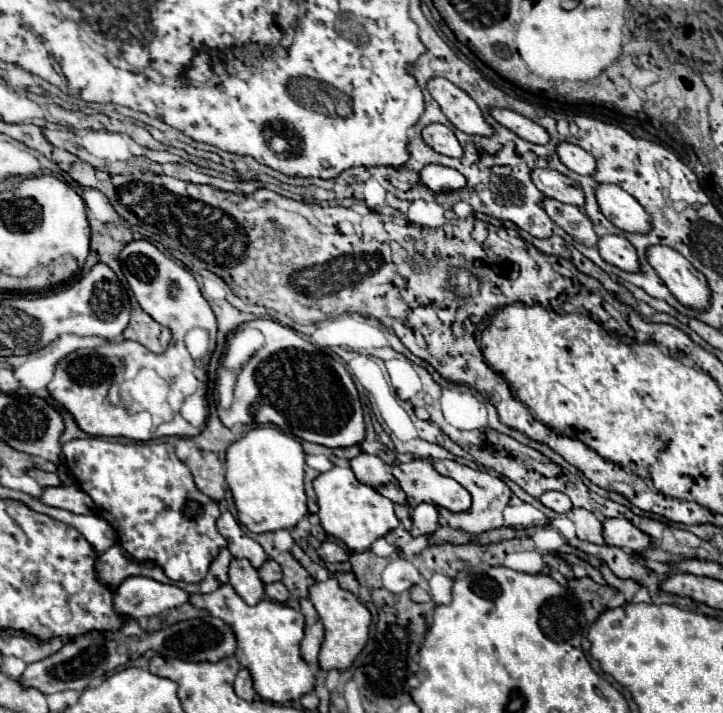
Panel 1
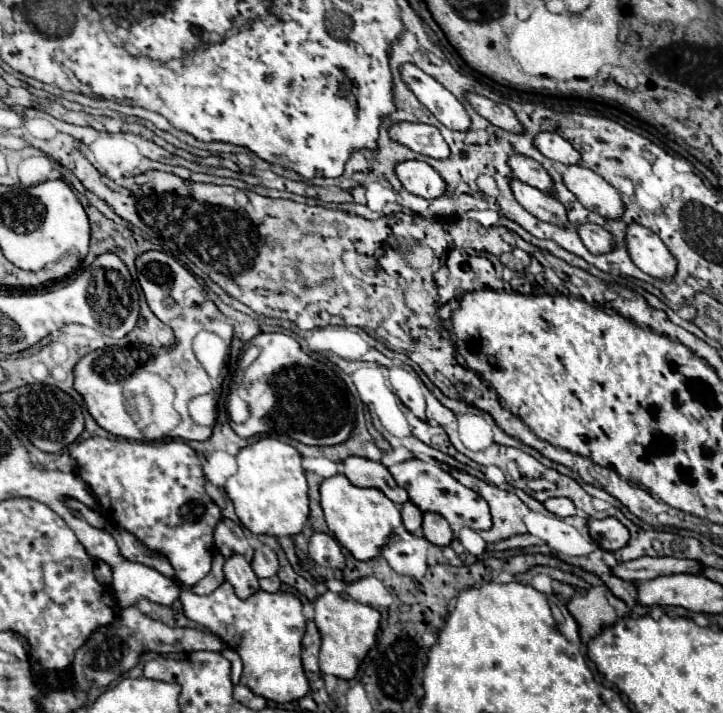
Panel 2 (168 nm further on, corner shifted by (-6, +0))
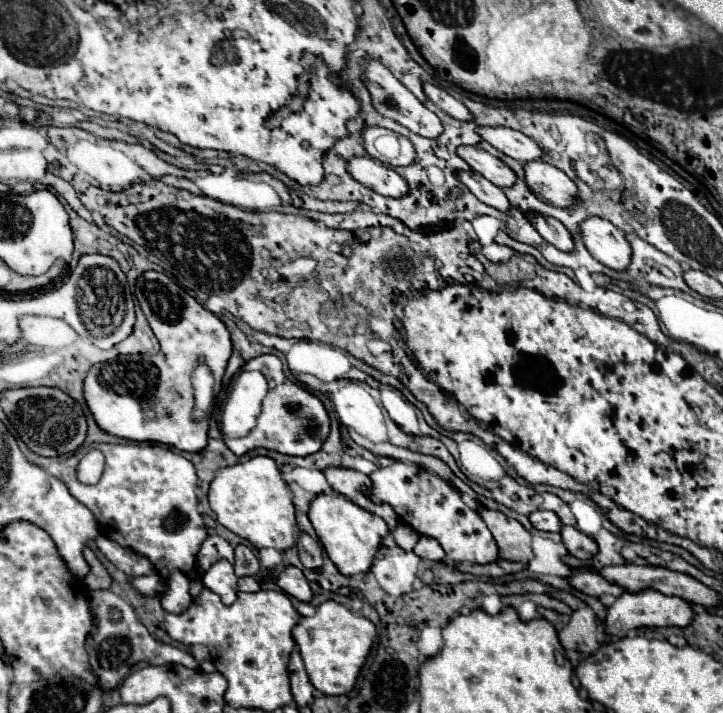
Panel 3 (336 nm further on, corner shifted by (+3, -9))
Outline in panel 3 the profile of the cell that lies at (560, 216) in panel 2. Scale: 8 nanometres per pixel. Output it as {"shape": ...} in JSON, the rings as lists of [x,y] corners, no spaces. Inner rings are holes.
{"shape":[[[459,170],[459,172],[455,172],[455,176],[457,176],[459,182],[465,184],[465,186],[469,188],[469,192],[471,192],[475,198],[479,198],[483,204],[487,204],[487,206],[491,206],[491,208],[497,208],[497,210],[501,210],[501,212],[509,210],[509,200],[505,198],[503,190],[501,190],[499,186],[491,184],[489,180],[485,180],[481,174]]]}

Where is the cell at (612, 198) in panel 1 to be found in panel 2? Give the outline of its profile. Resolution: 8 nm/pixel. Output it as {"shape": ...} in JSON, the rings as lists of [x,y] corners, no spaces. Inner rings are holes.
{"shape":[[[572,165],[562,173],[562,179],[586,209],[596,211],[606,219],[620,219],[620,215],[624,215],[626,203],[622,201],[620,191],[600,179],[594,171],[582,165]]]}

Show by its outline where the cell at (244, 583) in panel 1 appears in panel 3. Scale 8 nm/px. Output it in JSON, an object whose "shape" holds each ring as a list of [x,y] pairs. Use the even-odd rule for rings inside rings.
{"shape":[[[227,560],[215,562],[203,574],[203,586],[219,594],[223,604],[233,604],[237,598],[237,576],[233,572],[233,566]]]}

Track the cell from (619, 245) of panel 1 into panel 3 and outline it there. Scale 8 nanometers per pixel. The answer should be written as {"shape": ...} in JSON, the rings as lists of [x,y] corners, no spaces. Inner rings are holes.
{"shape":[[[531,216],[529,222],[533,224],[533,228],[541,234],[541,238],[545,242],[549,242],[551,246],[559,248],[559,250],[573,250],[573,238],[571,234],[565,230],[565,226],[561,222],[557,222],[555,218],[549,218],[549,216]]]}

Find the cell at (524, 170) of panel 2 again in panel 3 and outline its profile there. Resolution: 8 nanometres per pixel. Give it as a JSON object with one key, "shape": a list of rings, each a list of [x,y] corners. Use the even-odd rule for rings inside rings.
{"shape":[[[459,146],[455,150],[455,154],[459,158],[463,158],[471,170],[475,170],[477,174],[481,174],[483,178],[487,178],[489,182],[493,182],[499,188],[511,186],[515,182],[515,174],[511,168],[507,168],[499,158],[491,156],[489,152],[475,148],[475,146]]]}

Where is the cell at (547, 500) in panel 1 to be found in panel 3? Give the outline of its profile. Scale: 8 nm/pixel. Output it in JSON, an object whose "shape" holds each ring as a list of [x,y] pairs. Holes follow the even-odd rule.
{"shape":[[[537,510],[529,516],[531,524],[541,530],[541,532],[559,532],[561,530],[561,522],[559,518],[553,514],[553,512],[547,512],[547,510]]]}

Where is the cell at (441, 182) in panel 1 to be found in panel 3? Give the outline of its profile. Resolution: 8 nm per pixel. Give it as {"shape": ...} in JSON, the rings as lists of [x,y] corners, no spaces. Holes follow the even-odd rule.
{"shape":[[[367,156],[363,158],[351,158],[347,160],[347,172],[353,180],[361,182],[363,186],[391,198],[401,198],[407,194],[407,182],[389,166],[379,164],[377,160],[371,160]]]}

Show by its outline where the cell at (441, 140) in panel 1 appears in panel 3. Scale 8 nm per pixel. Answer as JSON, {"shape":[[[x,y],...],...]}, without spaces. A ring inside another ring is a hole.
{"shape":[[[365,128],[361,134],[365,152],[387,166],[409,166],[415,160],[415,148],[405,138],[385,128]]]}

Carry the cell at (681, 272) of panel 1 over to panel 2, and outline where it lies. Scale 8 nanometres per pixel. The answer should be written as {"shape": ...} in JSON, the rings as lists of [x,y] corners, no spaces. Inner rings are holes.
{"shape":[[[632,223],[628,225],[626,245],[636,267],[656,279],[672,281],[672,275],[676,275],[676,257],[668,247],[664,247],[658,235],[652,235],[646,227]]]}

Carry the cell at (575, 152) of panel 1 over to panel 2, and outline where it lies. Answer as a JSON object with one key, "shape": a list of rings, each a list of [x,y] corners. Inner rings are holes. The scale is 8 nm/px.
{"shape":[[[540,133],[536,137],[536,147],[552,161],[560,161],[564,165],[578,165],[580,163],[580,151],[576,151],[558,133]]]}

